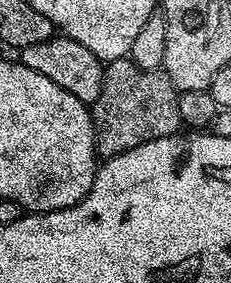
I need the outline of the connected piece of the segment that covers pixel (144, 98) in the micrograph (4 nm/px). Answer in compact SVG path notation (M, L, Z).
M128 56L107 61L100 96L92 104L97 157L115 158L132 148L140 148L140 144L175 137L183 129L179 93L162 70L140 68Z

